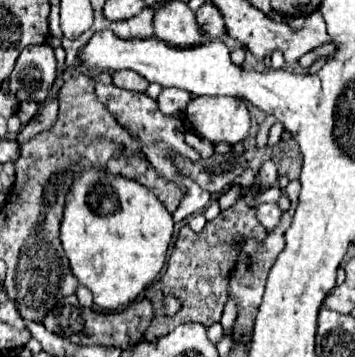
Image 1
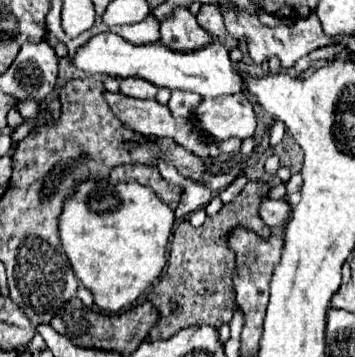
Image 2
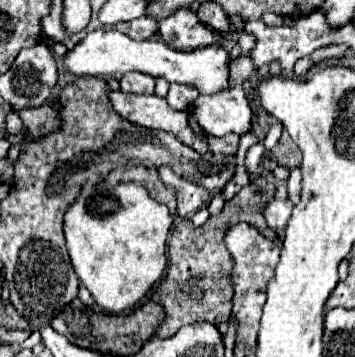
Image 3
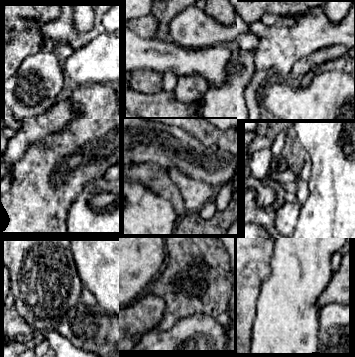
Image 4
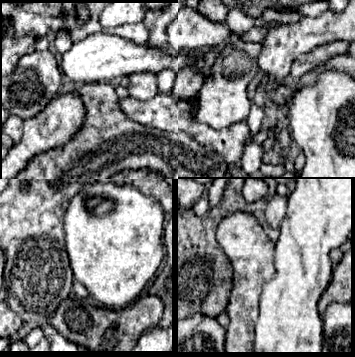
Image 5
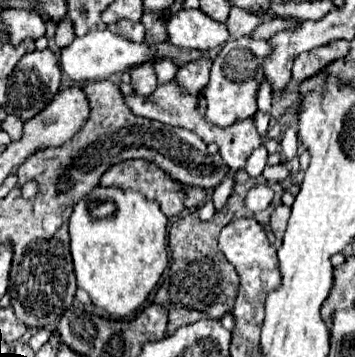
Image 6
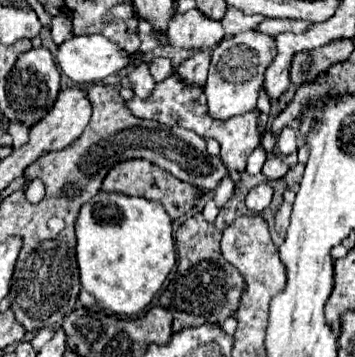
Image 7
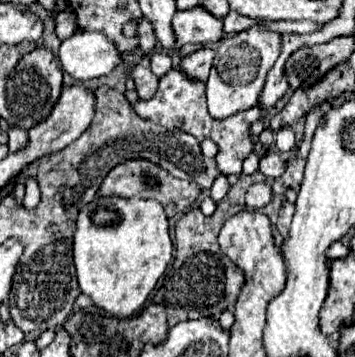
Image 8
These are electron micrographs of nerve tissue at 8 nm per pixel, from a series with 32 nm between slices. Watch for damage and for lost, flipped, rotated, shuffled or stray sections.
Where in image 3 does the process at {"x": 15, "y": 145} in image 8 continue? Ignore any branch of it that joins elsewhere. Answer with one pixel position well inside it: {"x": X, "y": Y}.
{"x": 13, "y": 126}

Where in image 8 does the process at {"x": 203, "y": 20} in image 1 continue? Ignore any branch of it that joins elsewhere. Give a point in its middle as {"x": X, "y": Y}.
{"x": 213, "y": 0}

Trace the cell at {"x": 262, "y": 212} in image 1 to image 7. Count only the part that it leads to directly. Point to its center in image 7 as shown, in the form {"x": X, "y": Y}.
{"x": 284, "y": 213}

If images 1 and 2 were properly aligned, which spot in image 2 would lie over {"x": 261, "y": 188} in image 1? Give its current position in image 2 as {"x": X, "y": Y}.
{"x": 262, "y": 184}

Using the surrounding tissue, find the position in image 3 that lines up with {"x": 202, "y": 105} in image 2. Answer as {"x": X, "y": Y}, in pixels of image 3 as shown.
{"x": 197, "y": 103}

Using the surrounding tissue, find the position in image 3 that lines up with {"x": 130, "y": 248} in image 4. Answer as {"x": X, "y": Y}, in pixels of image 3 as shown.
{"x": 133, "y": 255}

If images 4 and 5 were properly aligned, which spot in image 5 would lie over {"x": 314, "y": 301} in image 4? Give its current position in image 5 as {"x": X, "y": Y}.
{"x": 316, "y": 299}

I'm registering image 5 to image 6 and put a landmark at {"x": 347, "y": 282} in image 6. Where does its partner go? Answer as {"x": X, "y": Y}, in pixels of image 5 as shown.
{"x": 344, "y": 275}

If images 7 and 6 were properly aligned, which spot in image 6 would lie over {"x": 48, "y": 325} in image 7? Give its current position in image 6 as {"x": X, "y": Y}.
{"x": 47, "y": 324}

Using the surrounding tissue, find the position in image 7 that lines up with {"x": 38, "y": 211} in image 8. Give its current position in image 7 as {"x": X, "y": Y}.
{"x": 43, "y": 206}

